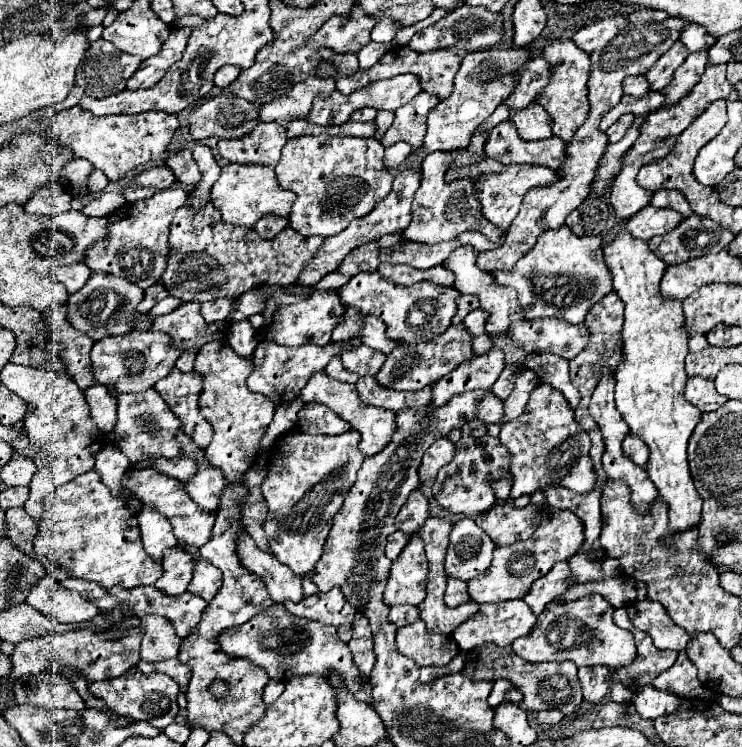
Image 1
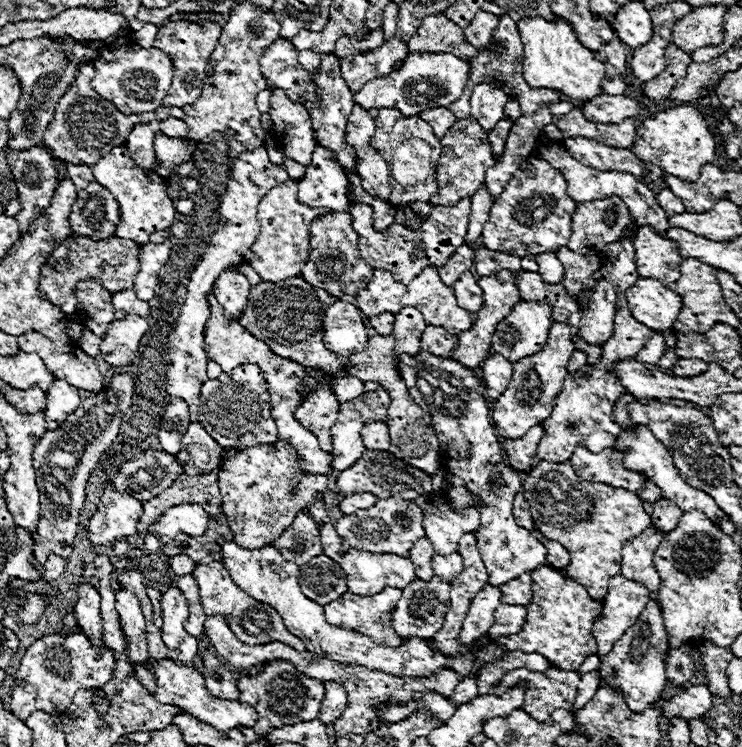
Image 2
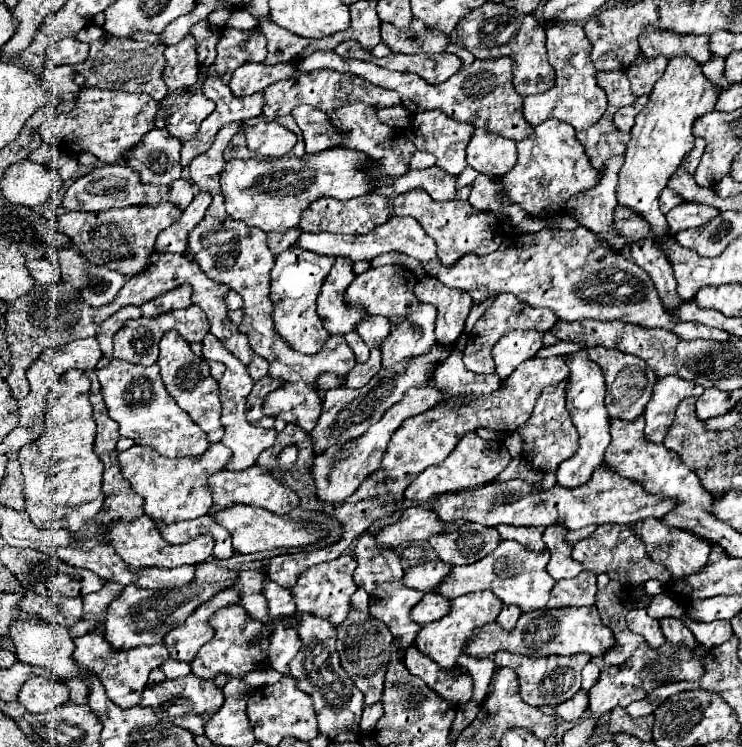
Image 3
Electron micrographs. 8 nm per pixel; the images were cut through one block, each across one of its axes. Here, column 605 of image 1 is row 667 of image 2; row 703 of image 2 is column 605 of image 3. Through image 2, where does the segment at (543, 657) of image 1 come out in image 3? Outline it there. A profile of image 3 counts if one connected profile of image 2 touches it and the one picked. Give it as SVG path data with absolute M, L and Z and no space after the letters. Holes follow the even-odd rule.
M582 606L582 608L548 608L548 610L524 612L520 616L514 632L510 632L510 634L506 630L502 630L496 622L486 624L486 628L482 628L478 638L474 638L468 644L466 654L492 656L498 650L508 650L508 652L522 654L522 656L542 658L542 656L550 656L550 654L570 656L570 654L586 652L592 658L598 658L598 656L604 656L610 648L614 648L614 634L608 626L602 624L598 608Z

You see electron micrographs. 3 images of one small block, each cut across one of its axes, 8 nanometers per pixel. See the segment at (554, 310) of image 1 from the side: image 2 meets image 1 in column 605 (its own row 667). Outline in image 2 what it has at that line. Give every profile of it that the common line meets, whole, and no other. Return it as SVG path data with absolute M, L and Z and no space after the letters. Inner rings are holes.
M288 660L266 662L262 672L258 672L256 676L240 672L238 674L238 690L240 690L238 700L244 704L250 704L258 712L258 716L268 718L272 726L316 720L318 712L320 712L322 698L324 698L324 684L316 678L304 676L304 672L300 672Z

